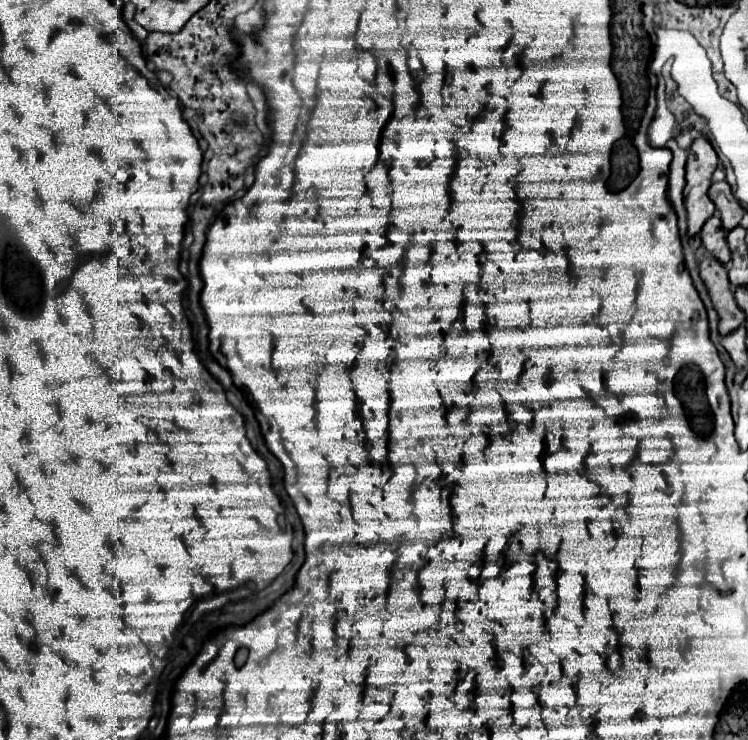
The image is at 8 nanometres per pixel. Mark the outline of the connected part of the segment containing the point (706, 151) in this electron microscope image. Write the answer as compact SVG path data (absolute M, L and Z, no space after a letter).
M699 137L687 157L687 185L683 189L683 201L687 209L687 235L695 237L705 221L713 217L715 205L707 197L711 175L717 169L719 157L705 137Z

